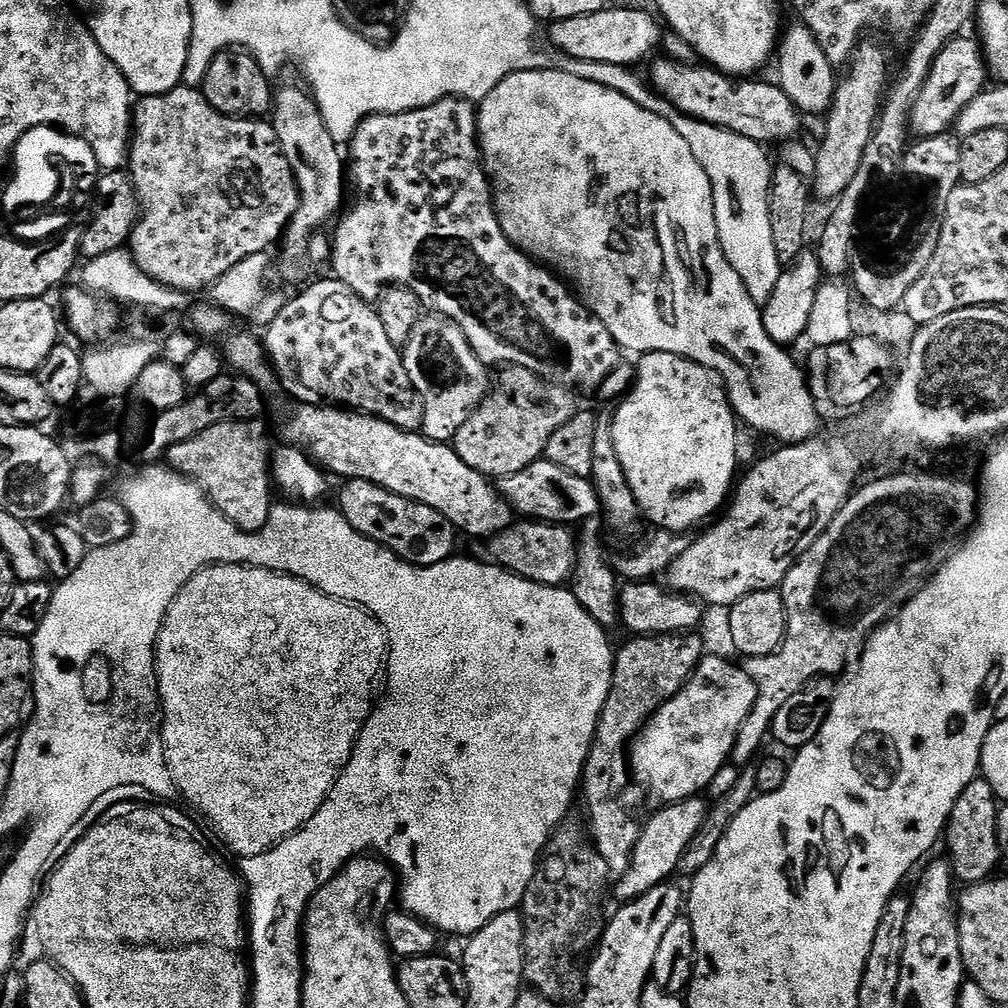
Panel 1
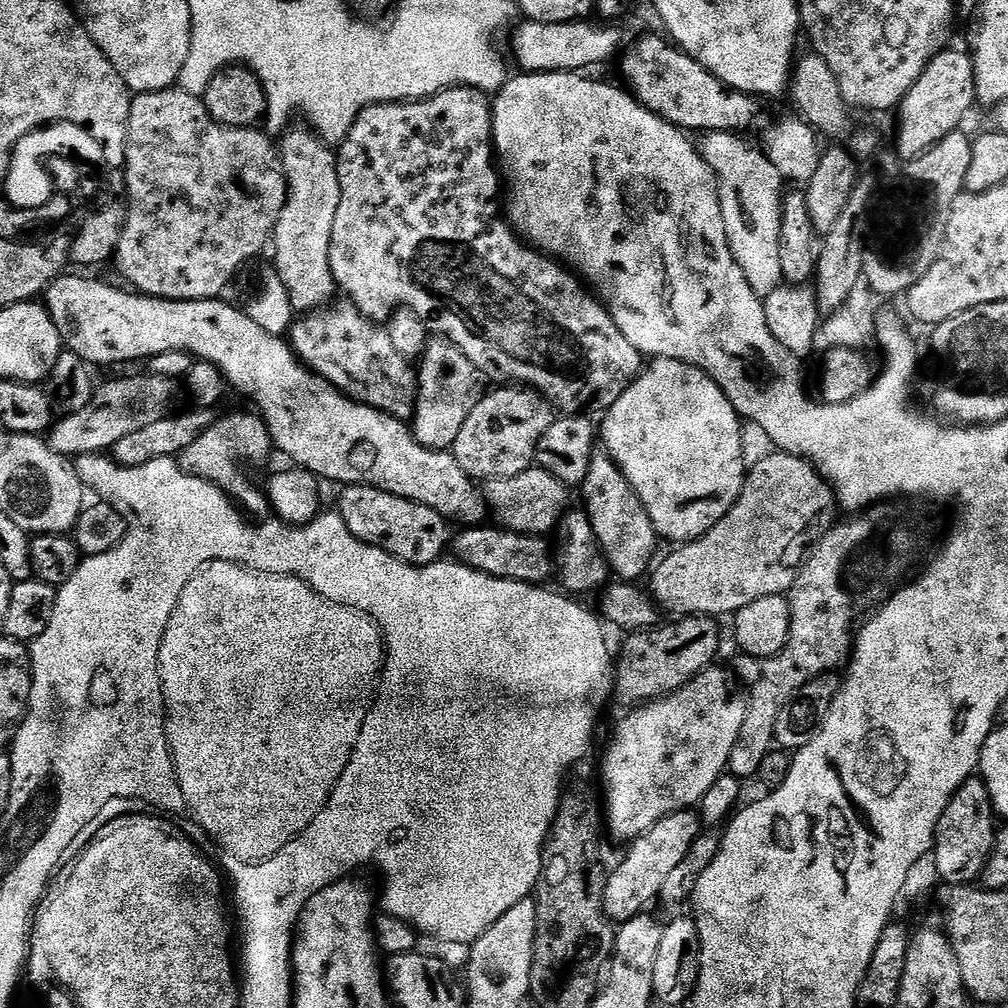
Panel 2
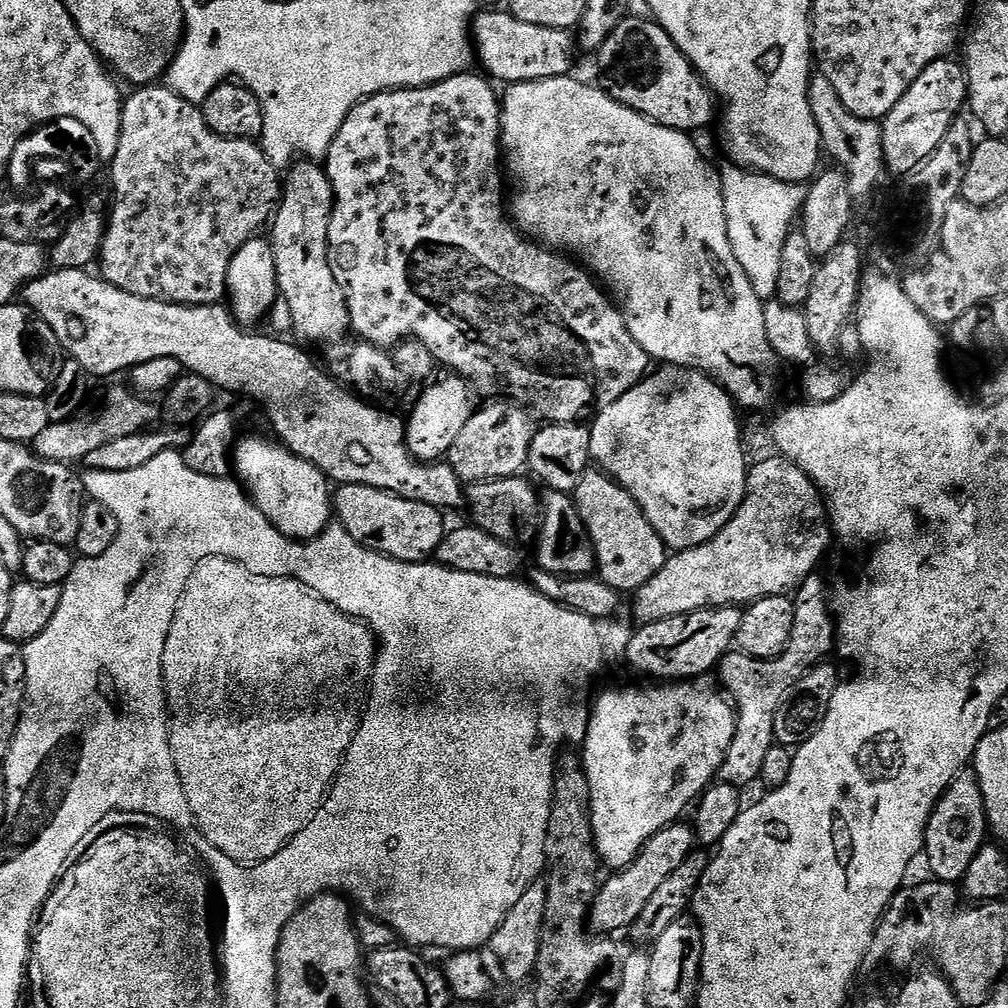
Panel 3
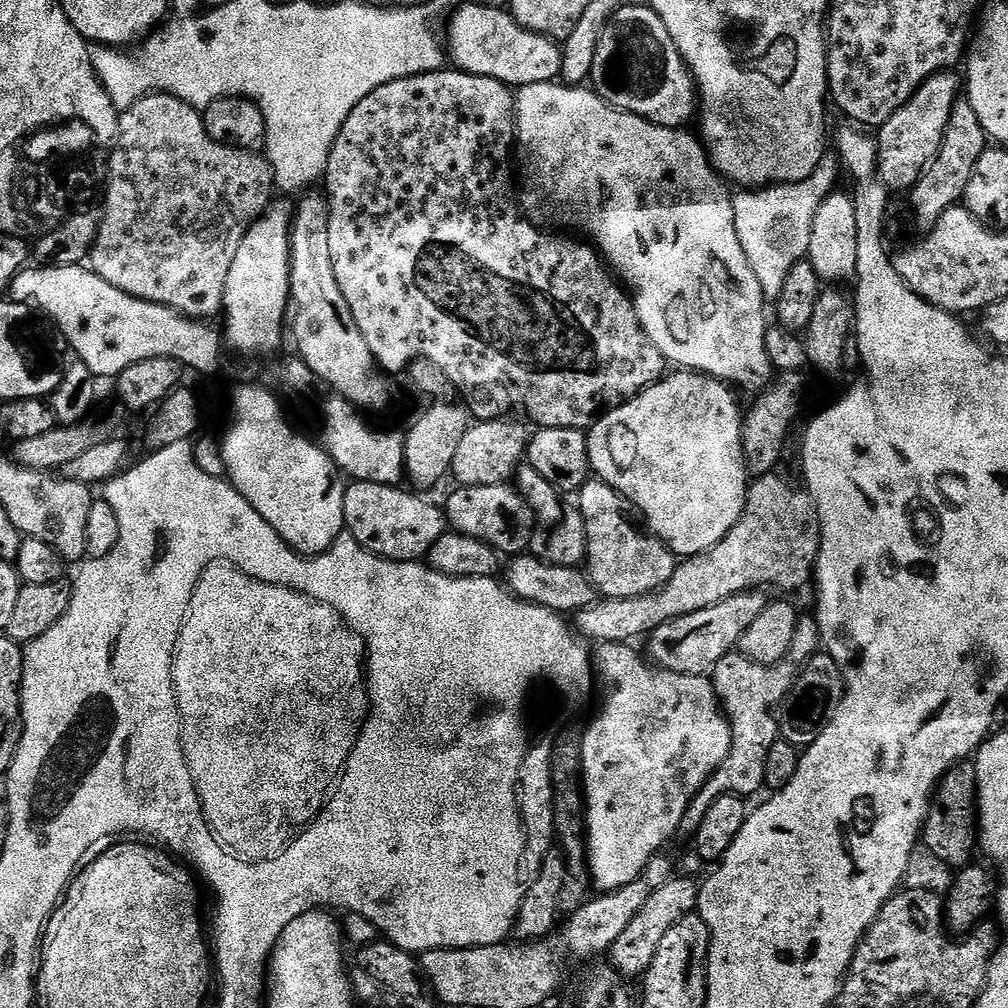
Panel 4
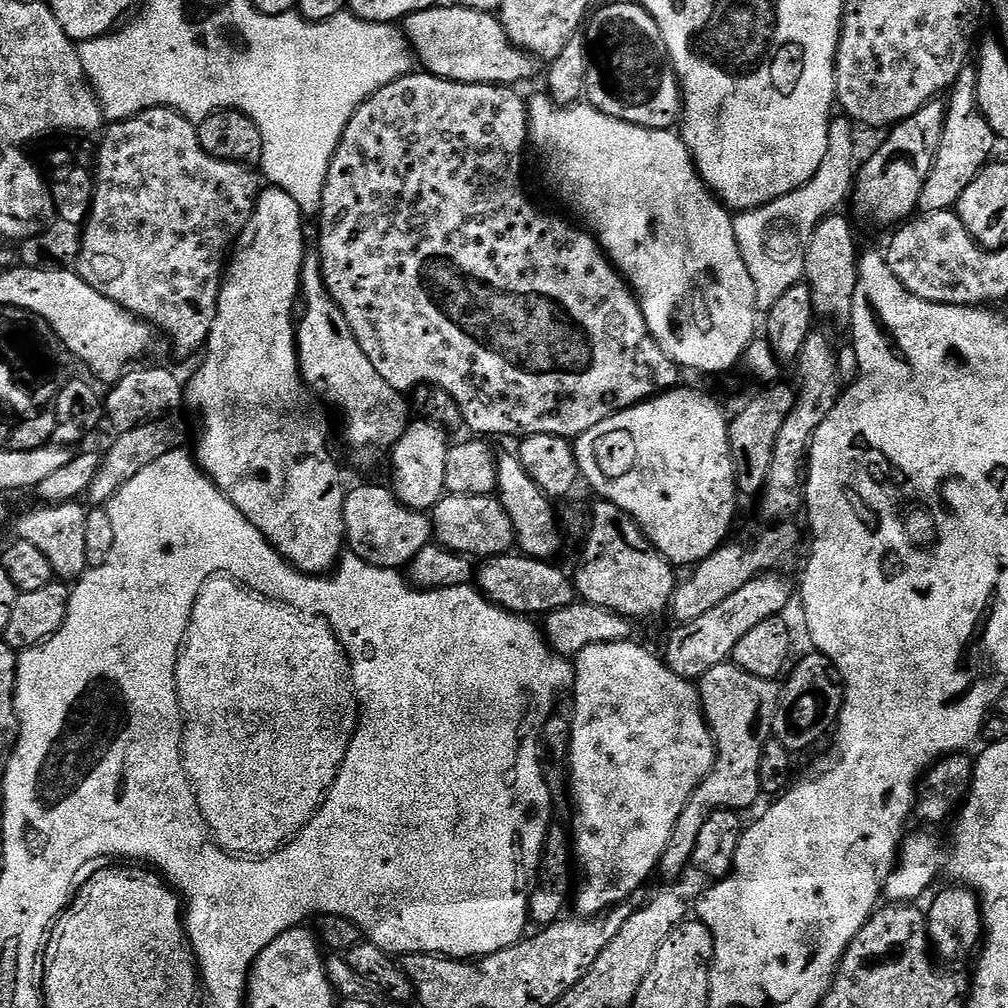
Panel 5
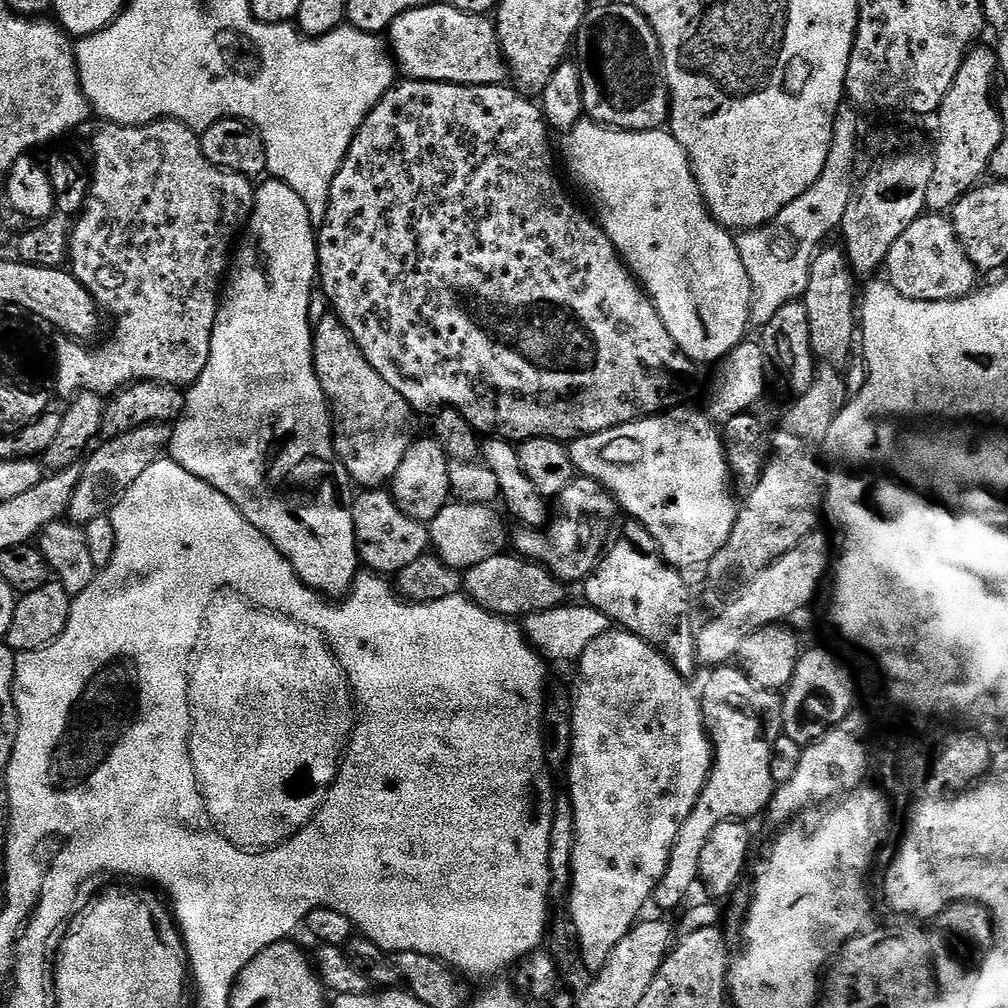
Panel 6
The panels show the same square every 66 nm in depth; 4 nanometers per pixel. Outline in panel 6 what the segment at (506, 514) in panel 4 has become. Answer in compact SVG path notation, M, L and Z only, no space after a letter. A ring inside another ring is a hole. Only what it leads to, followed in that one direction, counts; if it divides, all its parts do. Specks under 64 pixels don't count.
M444 504L442 510L438 510L438 514L431 517L427 525L428 538L435 555L457 570L466 570L471 564L501 555L502 544L506 542L506 532L504 536L504 524L496 517L494 509L495 507L487 504Z

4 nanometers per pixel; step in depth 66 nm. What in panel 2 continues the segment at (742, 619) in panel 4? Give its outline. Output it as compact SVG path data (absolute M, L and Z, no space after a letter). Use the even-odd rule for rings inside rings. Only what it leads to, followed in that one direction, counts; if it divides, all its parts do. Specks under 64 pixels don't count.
M686 616L683 618L676 618L671 621L673 624L667 624L667 622L661 623L659 626L651 629L645 630L643 632L633 632L627 637L628 640L624 645L621 646L620 652L618 648L618 655L614 660L614 700L624 707L624 710L631 710L641 704L646 704L654 700L660 700L664 696L669 696L671 692L676 692L682 686L686 686L690 683L699 672L704 671L706 668L713 667L716 655L720 652L720 632L716 629L717 621L711 616Z

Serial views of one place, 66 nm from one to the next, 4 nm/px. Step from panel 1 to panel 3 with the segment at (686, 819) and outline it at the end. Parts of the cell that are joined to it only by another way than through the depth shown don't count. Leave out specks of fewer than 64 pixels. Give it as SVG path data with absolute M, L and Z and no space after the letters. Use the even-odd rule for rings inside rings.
M677 822L671 824L668 828L663 828L646 846L636 855L633 864L627 864L626 867L613 871L612 877L606 879L599 885L599 892L593 900L590 924L597 933L616 934L619 928L624 930L631 929L632 924L642 914L646 902L654 895L658 886L686 862L686 858L697 847L696 834L691 823Z

